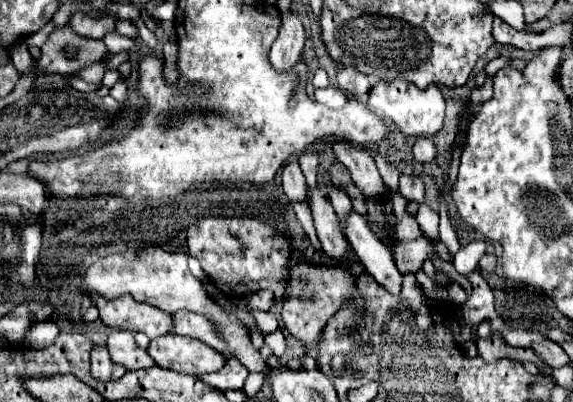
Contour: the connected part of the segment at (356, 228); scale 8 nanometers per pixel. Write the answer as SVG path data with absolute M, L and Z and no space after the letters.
M350 213L348 225L344 229L348 243L352 245L354 253L358 255L364 269L392 295L402 291L402 275L396 267L396 261L390 249L368 229L368 223L362 215Z

